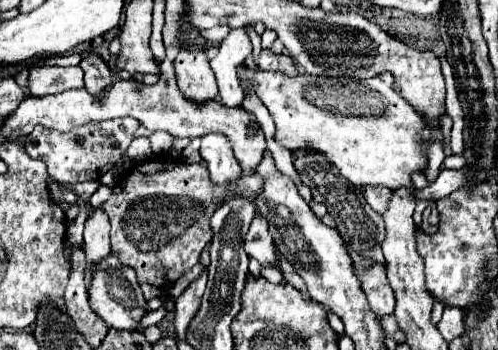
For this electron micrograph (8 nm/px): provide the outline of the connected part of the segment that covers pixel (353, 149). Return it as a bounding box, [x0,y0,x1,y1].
[237,67,425,189]

